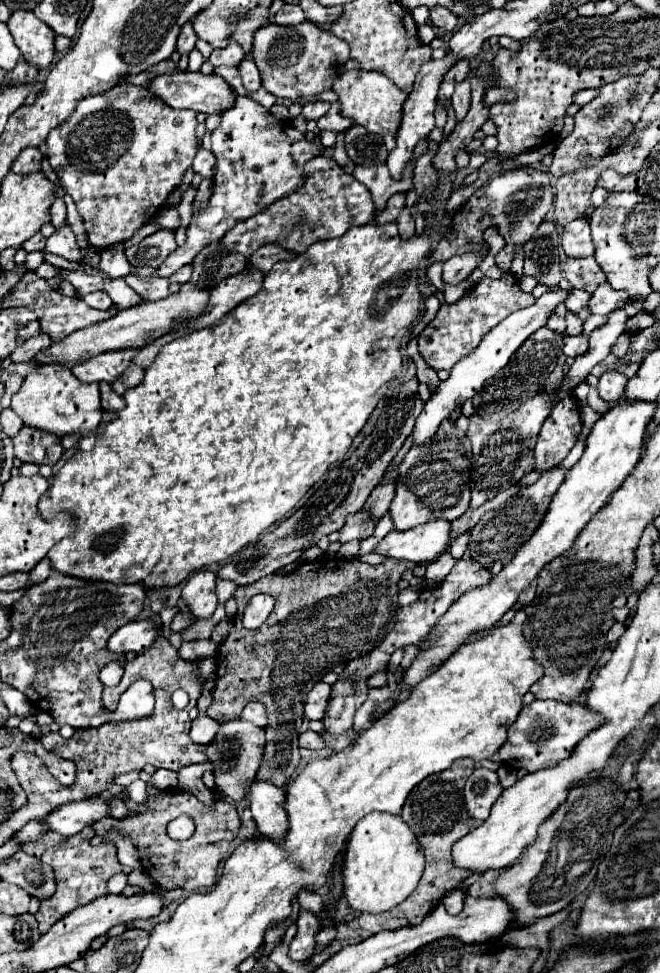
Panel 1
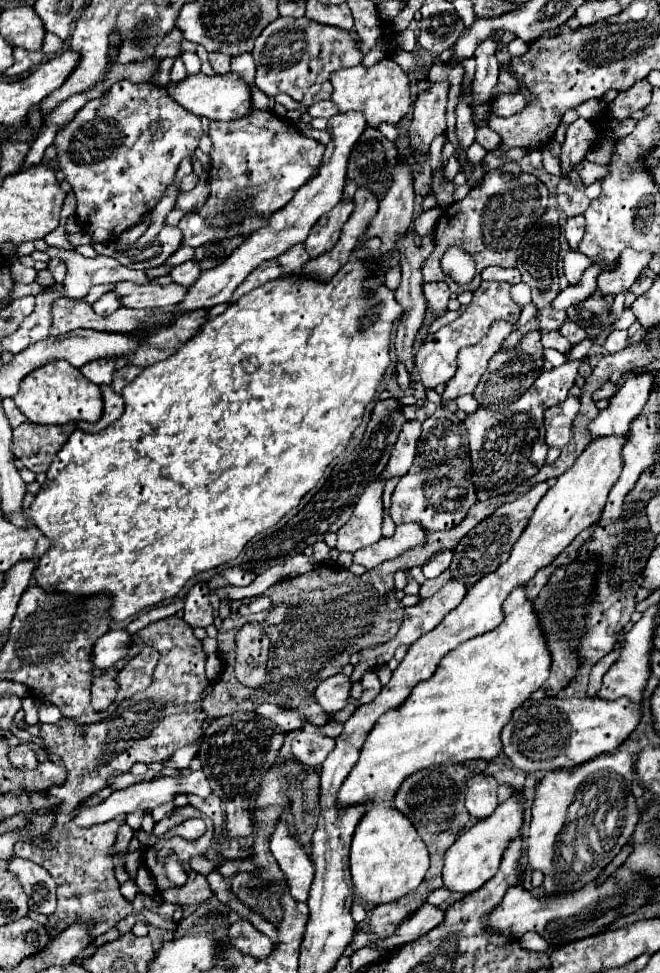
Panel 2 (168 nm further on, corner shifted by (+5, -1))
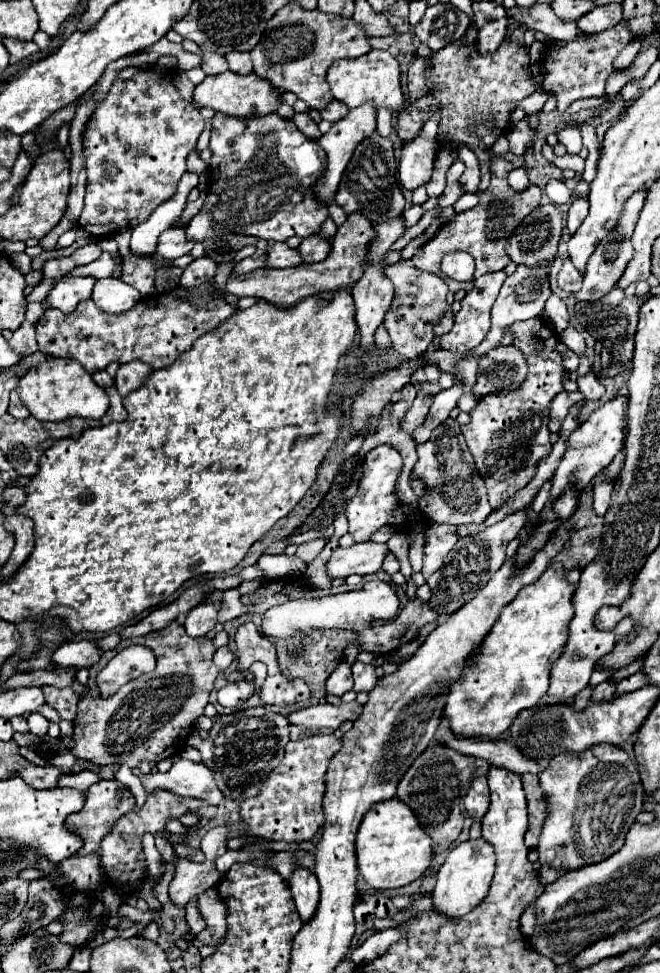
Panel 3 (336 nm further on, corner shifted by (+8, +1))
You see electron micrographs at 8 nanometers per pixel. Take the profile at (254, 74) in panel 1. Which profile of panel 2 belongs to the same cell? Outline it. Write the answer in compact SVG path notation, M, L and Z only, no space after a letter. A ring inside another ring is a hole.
M240 54L232 58L232 72L236 72L244 82L252 84L254 82L254 58L252 54Z

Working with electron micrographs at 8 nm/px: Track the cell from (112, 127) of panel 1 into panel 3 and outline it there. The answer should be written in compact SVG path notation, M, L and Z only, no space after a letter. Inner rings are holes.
M155 66L137 72L129 80L115 80L105 100L97 104L85 124L83 158L87 170L87 190L79 226L95 238L111 236L125 226L141 224L151 216L155 206L171 198L177 190L179 178L185 174L185 160L205 128L199 108L181 98L167 72L167 68Z

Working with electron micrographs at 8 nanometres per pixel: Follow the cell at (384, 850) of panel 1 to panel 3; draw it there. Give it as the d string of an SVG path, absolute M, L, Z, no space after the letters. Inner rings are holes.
M391 798L385 802L377 802L363 816L363 822L357 832L355 852L357 852L357 868L363 880L373 890L393 890L403 888L415 880L419 880L425 870L431 866L431 840L419 826L413 812L401 804L401 800Z

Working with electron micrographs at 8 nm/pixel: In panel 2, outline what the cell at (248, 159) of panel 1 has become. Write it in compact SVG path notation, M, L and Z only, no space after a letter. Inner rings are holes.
M252 110L248 116L230 122L210 122L210 196L206 204L186 214L178 228L184 232L184 246L200 246L212 240L250 236L268 224L268 216L288 204L294 192L312 178L320 166L324 146L296 130L272 110Z

